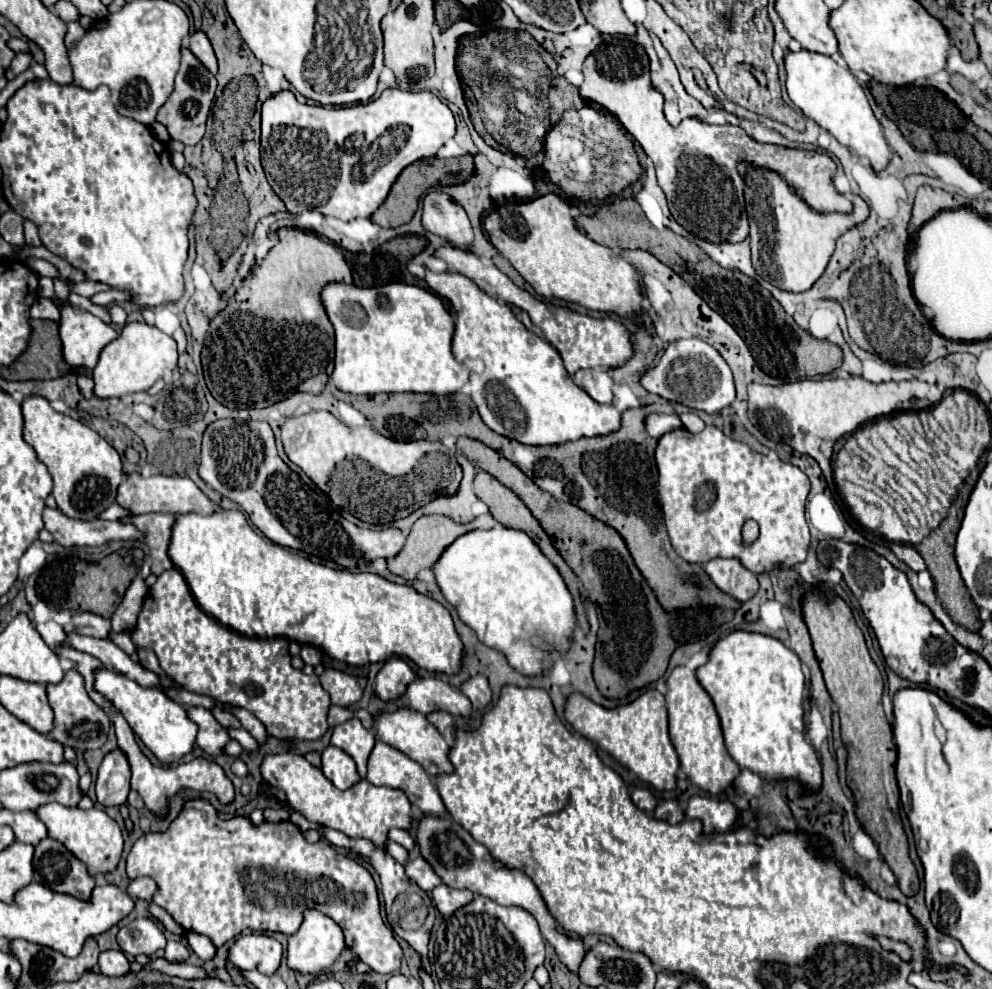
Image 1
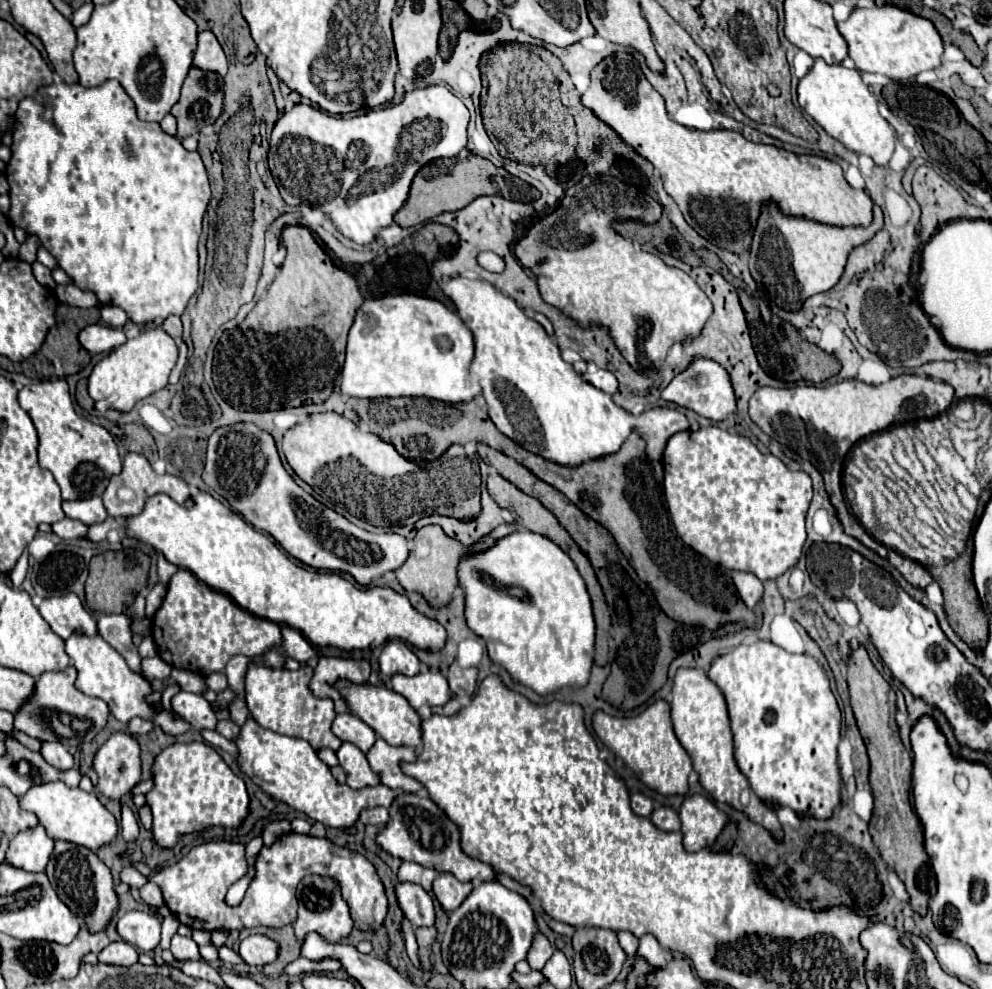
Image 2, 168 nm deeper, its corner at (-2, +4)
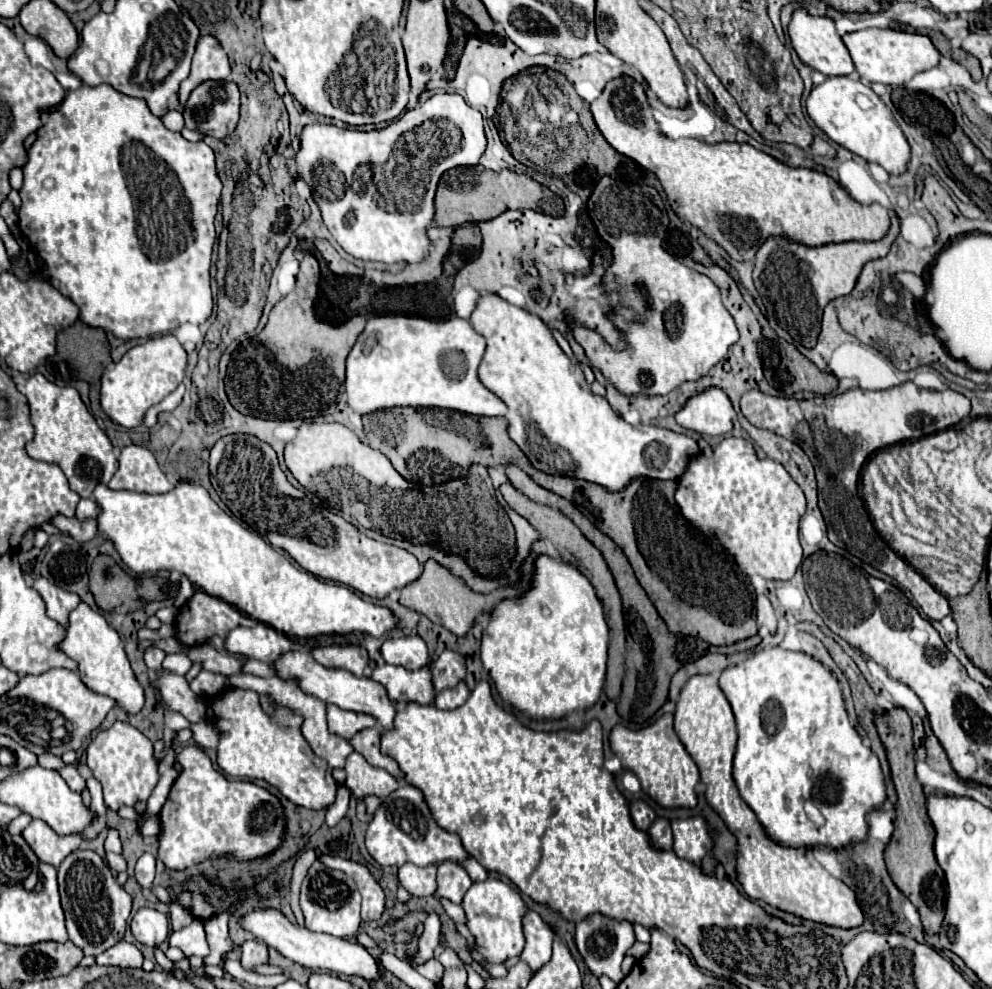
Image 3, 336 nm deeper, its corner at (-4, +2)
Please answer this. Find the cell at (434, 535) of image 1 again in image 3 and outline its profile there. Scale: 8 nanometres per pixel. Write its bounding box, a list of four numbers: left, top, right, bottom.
[400,560,502,636]

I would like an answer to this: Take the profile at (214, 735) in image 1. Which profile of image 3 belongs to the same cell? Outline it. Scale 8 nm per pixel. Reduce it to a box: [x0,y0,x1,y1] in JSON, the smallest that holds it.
[156,670,208,724]

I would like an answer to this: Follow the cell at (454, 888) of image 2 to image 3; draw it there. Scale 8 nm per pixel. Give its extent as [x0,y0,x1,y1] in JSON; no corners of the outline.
[436,862,472,904]

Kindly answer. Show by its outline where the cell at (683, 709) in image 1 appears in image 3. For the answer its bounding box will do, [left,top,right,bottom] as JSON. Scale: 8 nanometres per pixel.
[674,674,864,928]

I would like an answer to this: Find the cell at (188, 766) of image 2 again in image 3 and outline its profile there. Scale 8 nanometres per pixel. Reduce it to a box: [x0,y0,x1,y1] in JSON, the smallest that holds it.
[158,746,284,870]

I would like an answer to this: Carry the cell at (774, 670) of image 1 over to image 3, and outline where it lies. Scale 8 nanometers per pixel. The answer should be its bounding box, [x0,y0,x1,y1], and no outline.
[718,646,886,848]

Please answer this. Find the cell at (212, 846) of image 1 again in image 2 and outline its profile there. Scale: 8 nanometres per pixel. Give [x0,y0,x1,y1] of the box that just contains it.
[152,834,388,930]

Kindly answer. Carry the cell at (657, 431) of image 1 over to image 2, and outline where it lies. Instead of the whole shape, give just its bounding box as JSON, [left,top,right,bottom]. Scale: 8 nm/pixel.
[442,276,688,468]

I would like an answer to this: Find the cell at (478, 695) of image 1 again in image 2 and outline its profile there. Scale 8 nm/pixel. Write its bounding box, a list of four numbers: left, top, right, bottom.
[446,662,478,698]

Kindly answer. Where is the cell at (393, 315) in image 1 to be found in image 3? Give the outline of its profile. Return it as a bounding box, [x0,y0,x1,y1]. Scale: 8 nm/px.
[346,316,506,416]

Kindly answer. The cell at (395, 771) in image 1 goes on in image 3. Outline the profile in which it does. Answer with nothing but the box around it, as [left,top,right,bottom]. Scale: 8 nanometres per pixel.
[350,726,404,782]

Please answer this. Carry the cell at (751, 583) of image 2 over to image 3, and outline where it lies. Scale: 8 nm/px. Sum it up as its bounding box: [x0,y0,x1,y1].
[756,596,777,637]

